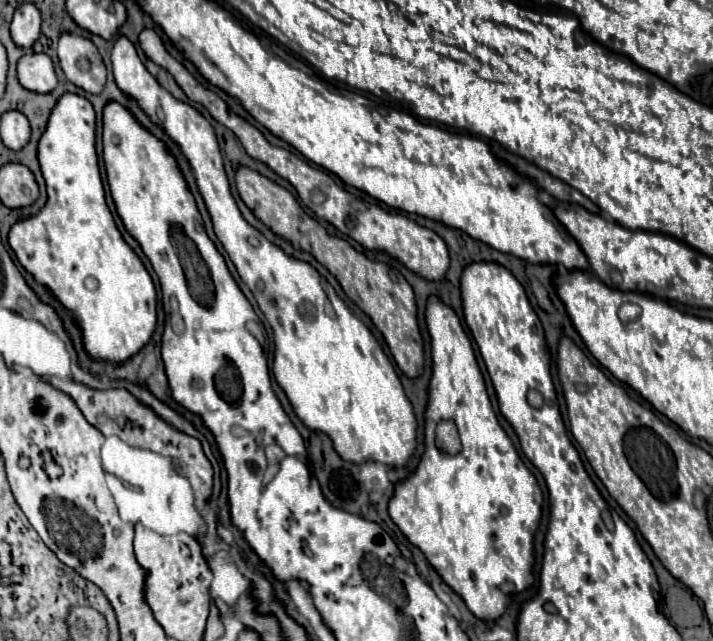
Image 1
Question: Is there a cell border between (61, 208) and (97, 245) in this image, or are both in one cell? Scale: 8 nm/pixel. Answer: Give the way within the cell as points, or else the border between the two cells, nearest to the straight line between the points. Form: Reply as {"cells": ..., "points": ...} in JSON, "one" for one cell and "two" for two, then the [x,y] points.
{"cells":"one","points":[[74,225]]}

